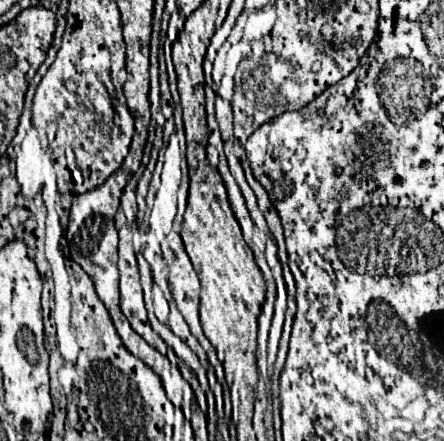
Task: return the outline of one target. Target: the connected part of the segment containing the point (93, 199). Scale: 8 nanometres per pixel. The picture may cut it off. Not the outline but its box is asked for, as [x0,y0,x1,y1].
[67,166,157,372]

